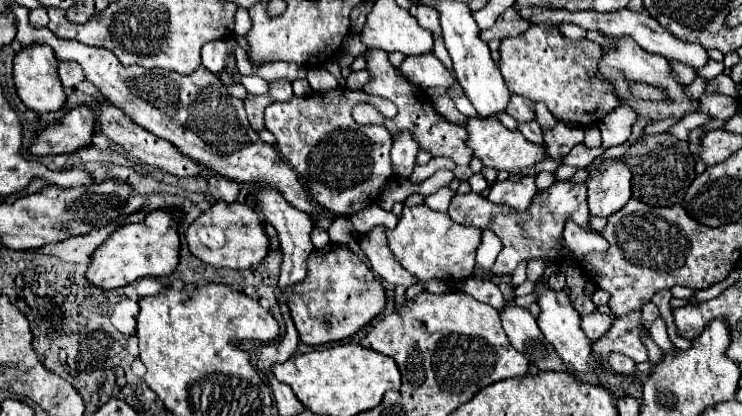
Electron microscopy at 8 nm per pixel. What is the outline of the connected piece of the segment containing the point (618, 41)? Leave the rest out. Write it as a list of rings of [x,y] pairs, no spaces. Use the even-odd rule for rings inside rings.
[[[605,36],[609,42],[611,42],[611,48],[603,52],[599,64],[597,64],[597,78],[603,80],[603,82],[609,82],[611,84],[611,94],[633,108],[633,112],[637,114],[637,118],[647,118],[649,122],[659,122],[659,120],[665,120],[665,118],[683,118],[691,112],[697,112],[699,110],[699,100],[693,100],[687,96],[685,92],[685,86],[677,82],[675,78],[675,72],[669,64],[667,58],[663,56],[657,56],[657,54],[651,54],[647,50],[643,50],[641,46],[637,46],[637,42],[629,36],[623,36],[623,38],[615,38],[615,36]],[[635,82],[641,82],[641,84],[647,84],[647,86],[653,86],[657,90],[661,90],[667,98],[665,100],[639,100],[633,96],[631,92],[631,86]]]

